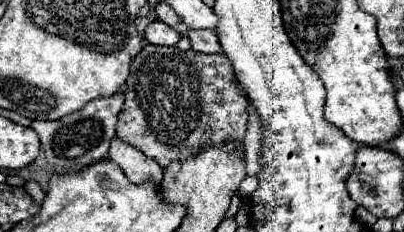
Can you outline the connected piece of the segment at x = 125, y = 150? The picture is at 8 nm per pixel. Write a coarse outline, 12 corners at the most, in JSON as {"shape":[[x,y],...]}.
{"shape":[[111,140],[109,158],[133,184],[159,184],[163,170],[139,148]]}

